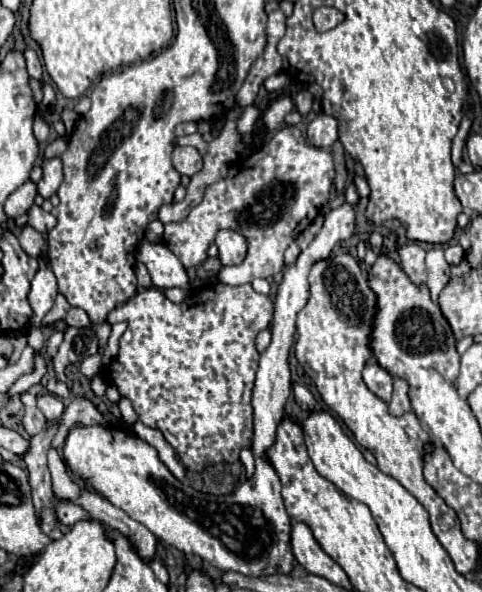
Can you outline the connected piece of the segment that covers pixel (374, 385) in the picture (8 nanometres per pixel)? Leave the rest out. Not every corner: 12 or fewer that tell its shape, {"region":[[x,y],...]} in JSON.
{"region":[[376,361],[364,367],[368,389],[386,403],[392,377]]}

